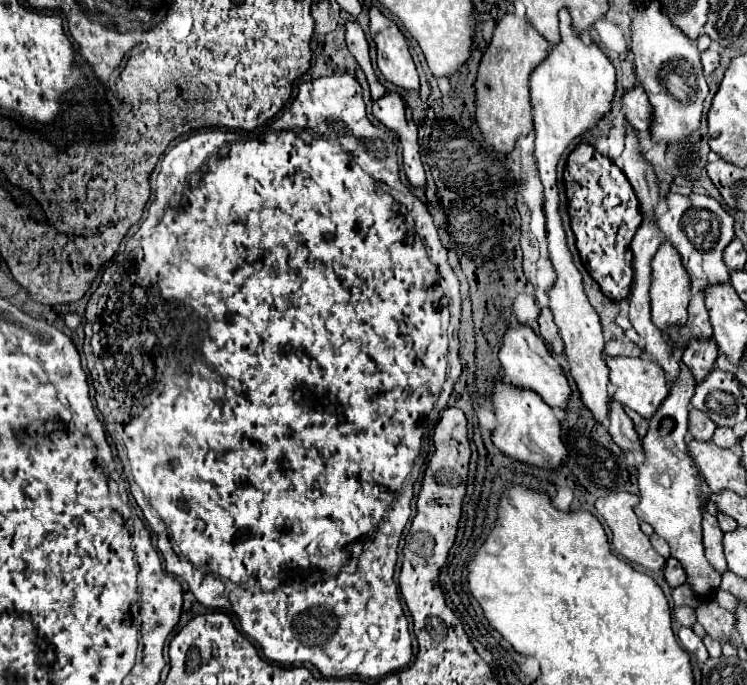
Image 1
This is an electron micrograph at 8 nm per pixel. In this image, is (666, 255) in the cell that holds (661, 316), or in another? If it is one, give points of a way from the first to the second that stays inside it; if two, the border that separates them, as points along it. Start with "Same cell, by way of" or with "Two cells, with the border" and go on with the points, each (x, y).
Same cell, by way of (666, 300), (670, 278)

